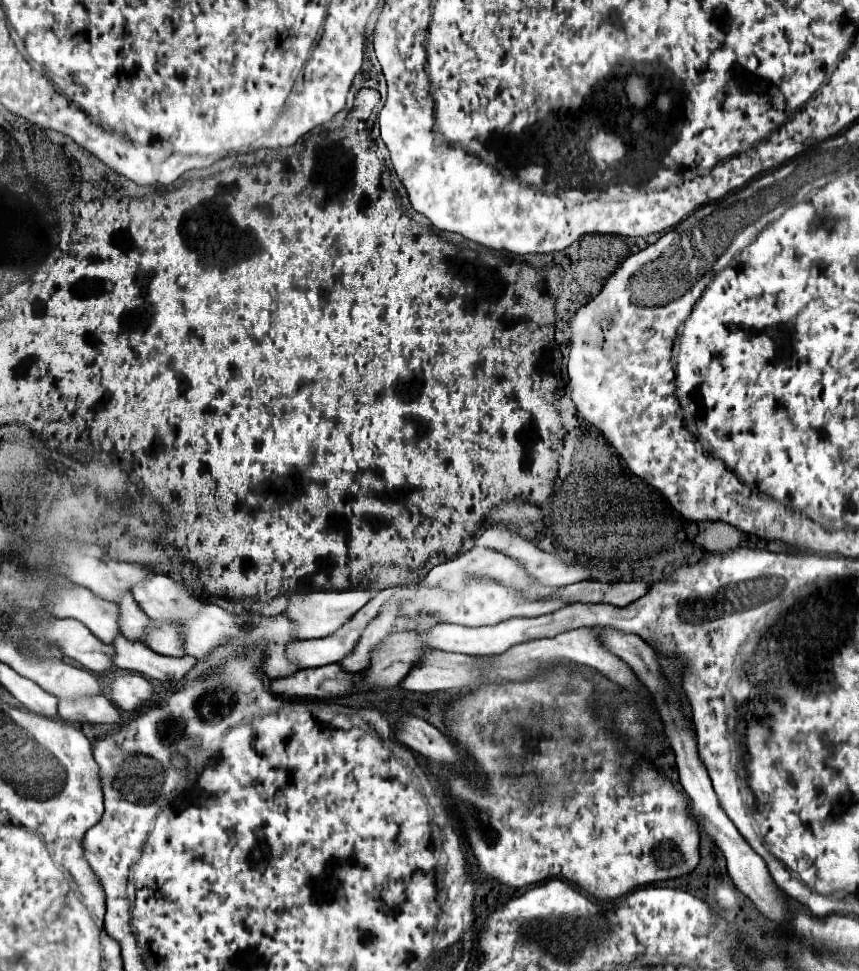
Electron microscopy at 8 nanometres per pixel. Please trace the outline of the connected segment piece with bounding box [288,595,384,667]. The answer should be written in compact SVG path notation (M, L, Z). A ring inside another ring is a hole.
M382 595L374 597L368 607L360 609L348 625L344 625L336 635L328 635L324 639L308 639L308 641L292 641L288 643L290 659L296 659L300 667L322 667L328 663L340 663L346 655L350 655L366 629L366 625L378 617L380 607L384 605Z

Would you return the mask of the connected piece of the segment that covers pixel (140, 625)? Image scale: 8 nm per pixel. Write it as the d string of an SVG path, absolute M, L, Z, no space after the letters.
M124 593L116 601L116 605L120 609L120 633L128 635L132 641L140 641L140 631L144 631L144 623L148 621L148 617L138 611L138 603L134 603L134 597L130 593Z

